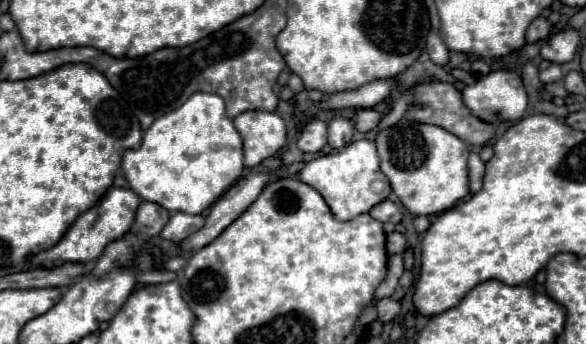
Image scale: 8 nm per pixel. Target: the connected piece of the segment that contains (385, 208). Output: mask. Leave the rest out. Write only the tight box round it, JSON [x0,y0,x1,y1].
[370,199,402,223]

